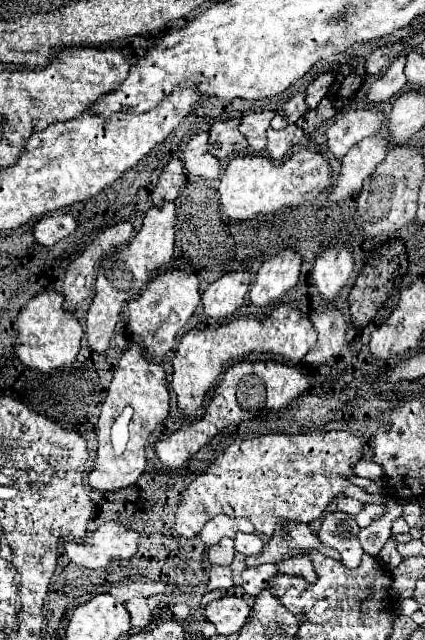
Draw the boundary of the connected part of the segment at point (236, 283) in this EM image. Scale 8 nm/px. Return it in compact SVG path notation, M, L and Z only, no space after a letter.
M245 269L227 273L221 279L213 281L201 295L205 315L211 319L231 317L237 311L237 307L241 307L247 295L249 283L251 283L251 275Z

